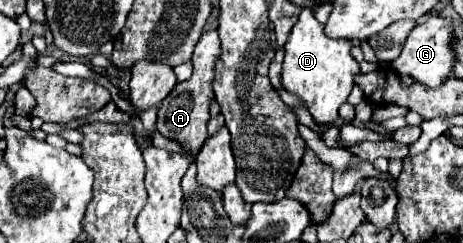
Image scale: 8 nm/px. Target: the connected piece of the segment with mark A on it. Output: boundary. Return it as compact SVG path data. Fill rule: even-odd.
M212 30L204 34L196 44L196 50L192 56L192 64L194 64L192 76L186 82L178 82L174 90L160 102L160 108L158 108L158 122L156 122L158 132L170 140L176 140L192 158L196 158L196 154L200 152L200 146L208 138L208 132L206 132L206 122L210 118L208 104L214 98L212 74L214 74L214 64L218 56L220 56L220 40L216 38L216 30Z

